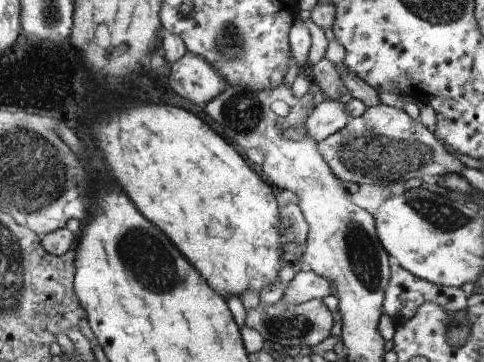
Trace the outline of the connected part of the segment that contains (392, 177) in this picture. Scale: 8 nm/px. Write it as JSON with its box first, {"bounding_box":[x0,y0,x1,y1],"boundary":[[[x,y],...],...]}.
{"bounding_box":[319,104,467,188],"boundary":[[[382,104],[370,107],[363,116],[353,118],[341,132],[319,142],[319,146],[325,161],[342,181],[393,188],[394,183],[415,177],[423,163],[437,153],[445,153],[445,165],[441,165],[441,175],[463,175],[467,165],[459,157],[447,153],[447,149],[437,139],[431,129],[427,129],[420,121],[413,121],[404,109]]]}

